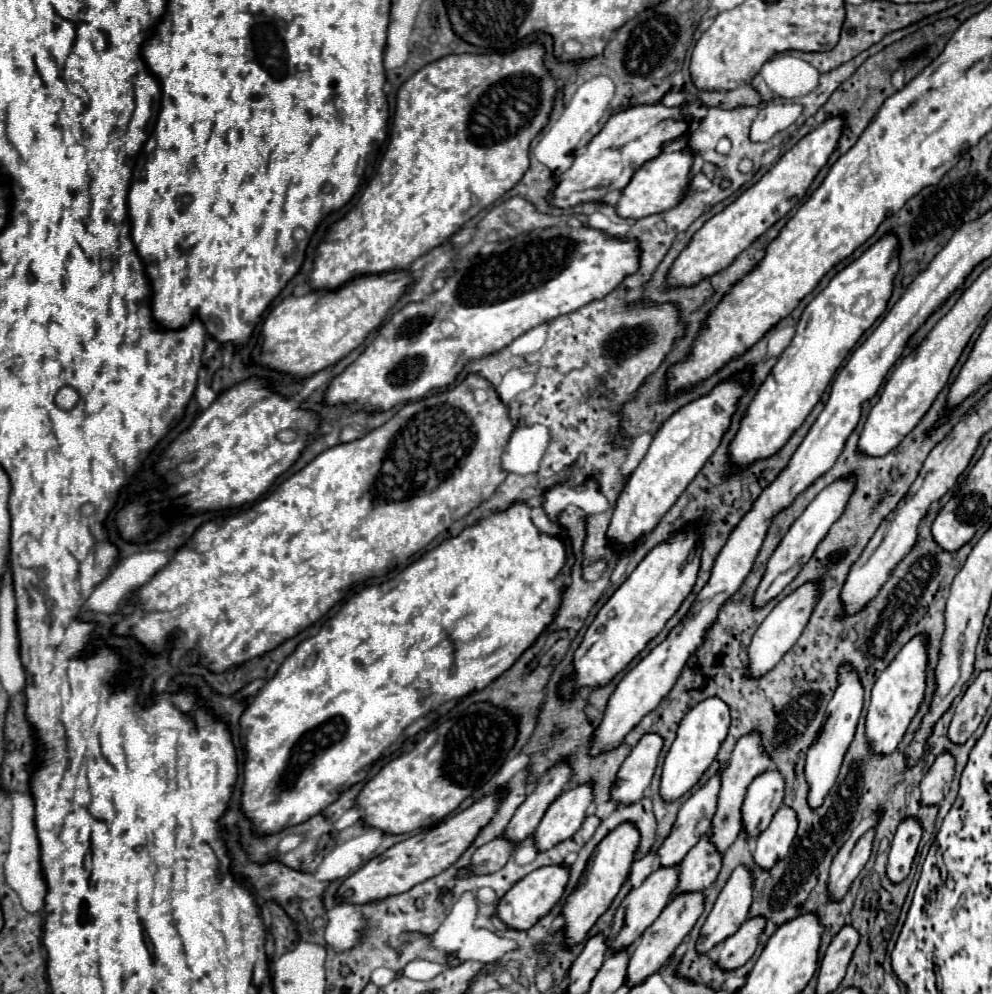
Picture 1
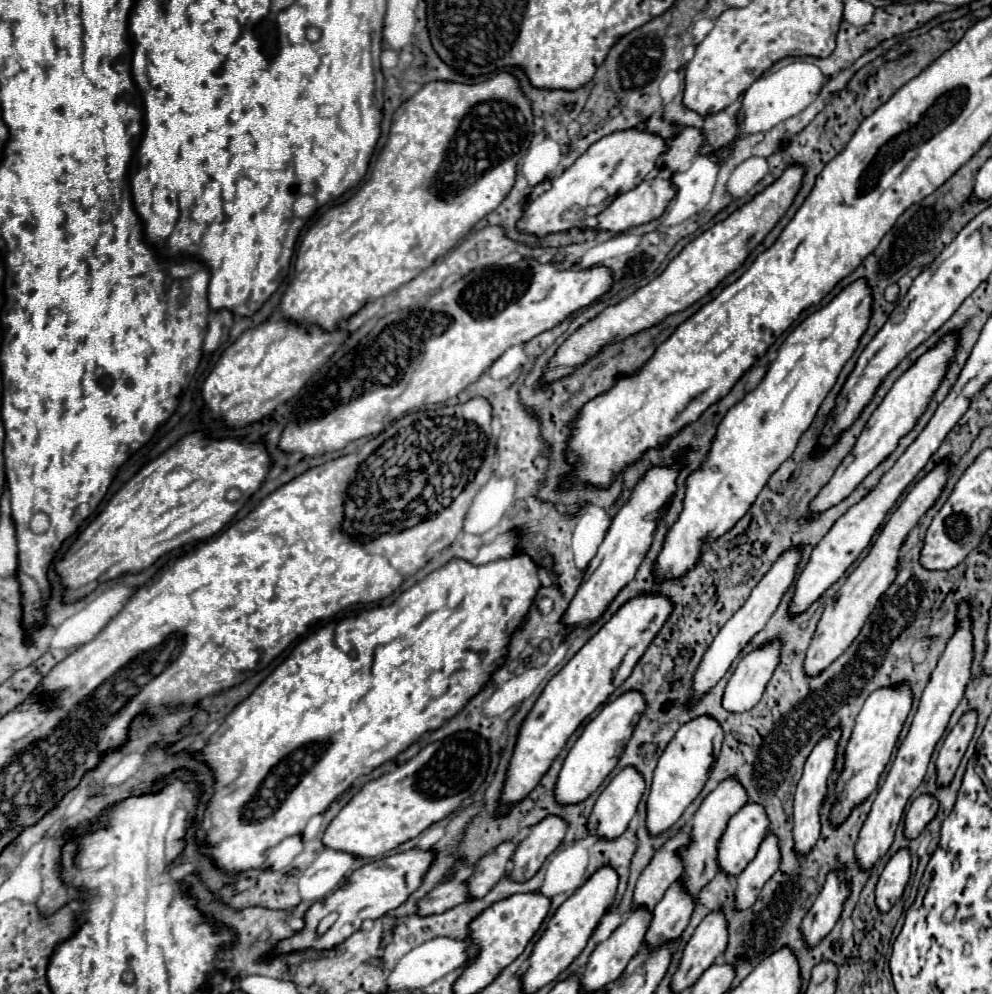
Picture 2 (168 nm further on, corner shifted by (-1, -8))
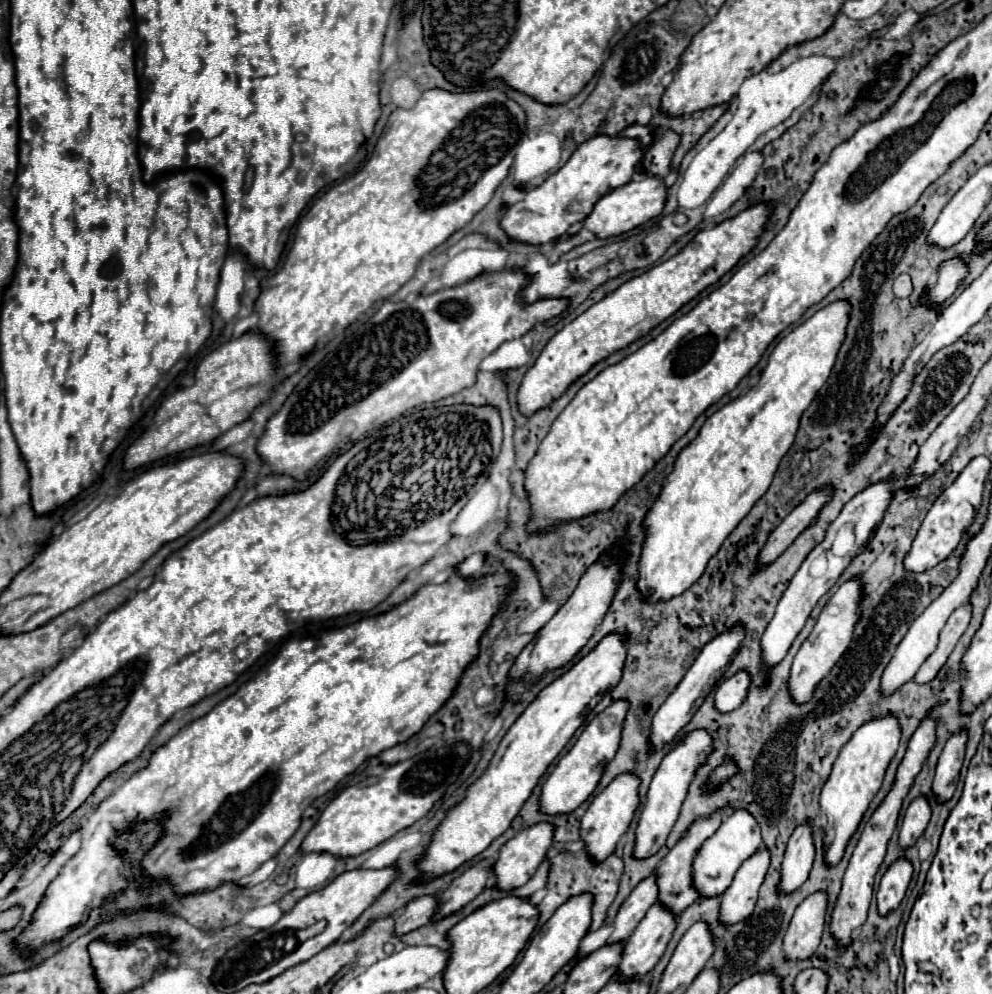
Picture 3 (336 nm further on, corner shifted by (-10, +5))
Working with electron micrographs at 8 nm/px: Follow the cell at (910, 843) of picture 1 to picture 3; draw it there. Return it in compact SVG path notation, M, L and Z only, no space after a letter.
M905 857L897 859L887 869L887 873L881 879L879 891L877 891L879 915L885 917L885 915L889 915L891 911L895 911L899 907L899 903L905 897L905 891L909 887L911 875L913 875L913 865Z

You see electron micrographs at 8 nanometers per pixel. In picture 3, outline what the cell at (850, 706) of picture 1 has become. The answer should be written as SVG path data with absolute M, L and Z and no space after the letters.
M803 823L793 831L787 843L785 859L781 865L781 881L777 883L777 891L793 893L795 889L799 889L811 871L813 857L815 857L815 847L811 839L811 827L809 823Z

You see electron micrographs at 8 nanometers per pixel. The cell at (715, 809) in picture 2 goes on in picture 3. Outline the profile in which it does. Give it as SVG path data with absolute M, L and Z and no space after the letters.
M721 809L721 811L713 813L713 815L707 817L707 819L695 821L695 823L689 827L687 835L667 853L667 857L665 857L665 859L659 863L659 867L655 869L655 881L657 881L657 891L659 891L657 903L661 903L663 909L669 909L675 917L679 917L679 915L697 899L697 891L691 887L691 863L693 863L693 857L695 857L697 849L705 843L707 837L711 837L711 835L717 831L717 827L721 825L721 819L723 819L725 815L727 815L727 811Z

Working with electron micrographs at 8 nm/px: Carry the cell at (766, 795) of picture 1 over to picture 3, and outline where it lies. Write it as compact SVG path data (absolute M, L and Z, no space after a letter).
M735 811L727 819L721 821L719 829L697 849L693 859L693 889L699 893L699 897L719 897L733 881L735 871L743 865L745 859L749 859L757 849L763 845L761 831L757 821L747 811Z

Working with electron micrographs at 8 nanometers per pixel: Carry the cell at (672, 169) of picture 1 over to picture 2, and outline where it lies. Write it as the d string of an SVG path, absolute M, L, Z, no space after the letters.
M656 176L644 180L634 190L618 194L616 200L598 216L598 228L610 232L624 232L646 224L666 210L676 190L670 178Z

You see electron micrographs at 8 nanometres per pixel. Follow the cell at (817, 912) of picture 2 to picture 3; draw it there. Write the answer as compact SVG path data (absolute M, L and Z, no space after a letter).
M813 893L795 909L783 939L785 959L799 961L809 959L815 953L825 927L825 911L827 911L825 893Z

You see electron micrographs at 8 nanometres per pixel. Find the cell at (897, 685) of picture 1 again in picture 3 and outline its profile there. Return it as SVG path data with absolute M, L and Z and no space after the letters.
M889 715L889 717L881 717L877 721L871 721L867 725L861 725L853 733L849 743L843 745L837 761L833 763L833 771L831 771L829 779L825 781L825 785L821 789L821 797L819 797L821 813L827 819L825 839L823 839L825 865L833 867L841 861L849 837L857 831L871 799L881 789L885 769L899 747L899 737L901 737L901 731L899 731L897 719Z

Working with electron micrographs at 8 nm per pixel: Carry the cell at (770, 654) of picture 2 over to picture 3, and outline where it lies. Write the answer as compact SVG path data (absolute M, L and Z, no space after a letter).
M739 671L731 679L725 679L715 689L715 709L719 713L729 713L737 709L747 693L749 687L749 675L745 671Z

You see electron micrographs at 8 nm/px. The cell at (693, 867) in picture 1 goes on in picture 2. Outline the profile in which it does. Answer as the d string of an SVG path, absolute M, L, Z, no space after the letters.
M676 880L664 894L664 898L652 910L652 922L646 932L646 946L660 946L664 942L680 938L686 930L692 910L696 908L696 898L688 898L680 890L680 880Z

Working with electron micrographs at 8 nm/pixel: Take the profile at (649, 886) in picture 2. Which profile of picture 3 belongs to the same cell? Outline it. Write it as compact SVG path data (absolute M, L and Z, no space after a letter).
M651 875L645 881L641 881L633 889L633 893L627 897L627 901L621 905L621 909L613 921L613 933L609 935L607 945L625 941L655 901L657 901L657 885L655 885L655 875Z

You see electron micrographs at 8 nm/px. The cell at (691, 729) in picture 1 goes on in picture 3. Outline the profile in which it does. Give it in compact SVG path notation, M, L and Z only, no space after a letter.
M699 729L699 731L691 731L675 749L671 749L663 757L663 761L661 761L661 765L659 765L659 769L657 769L657 773L649 785L647 803L639 815L639 825L635 831L633 857L637 857L637 859L651 857L653 853L657 853L665 845L665 839L677 821L677 815L679 815L681 803L687 795L693 773L701 763L707 761L709 753L711 753L711 735L703 729Z

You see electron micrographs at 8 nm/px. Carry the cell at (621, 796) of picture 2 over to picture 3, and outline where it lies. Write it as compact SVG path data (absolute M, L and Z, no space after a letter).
M623 773L619 777L615 777L607 789L603 789L589 805L587 813L581 817L581 841L585 843L585 851L593 853L593 857L597 857L597 861L601 861L601 857L609 857L609 853L615 851L621 835L627 831L635 809L639 805L639 779L631 773Z

